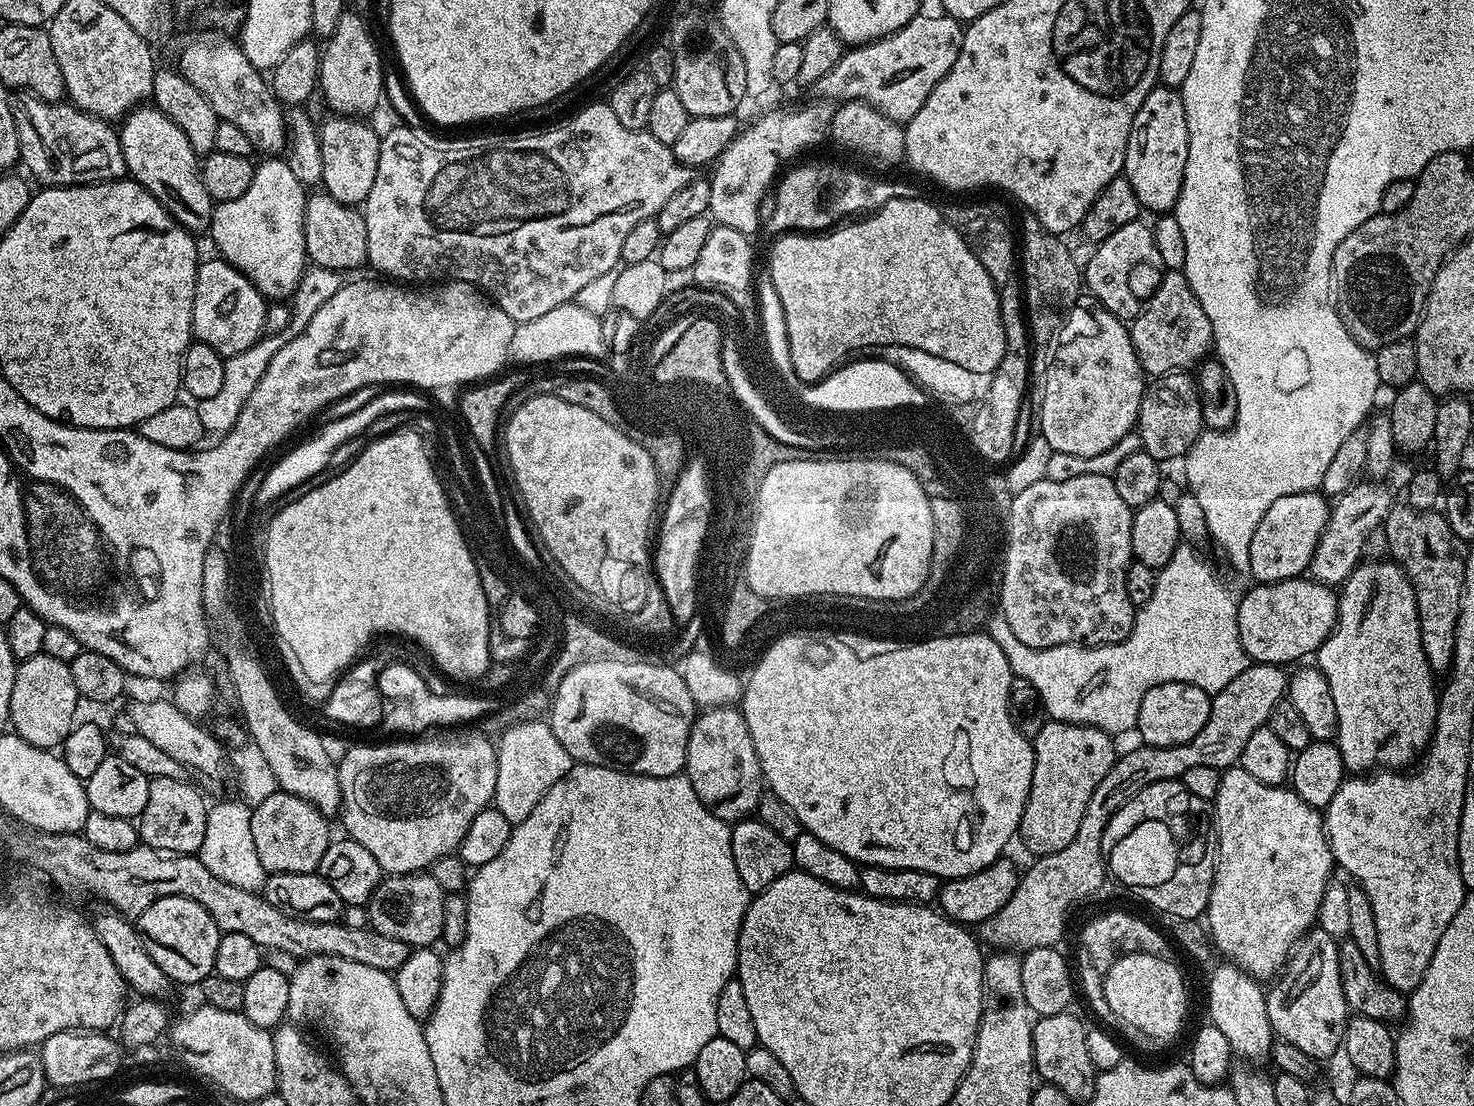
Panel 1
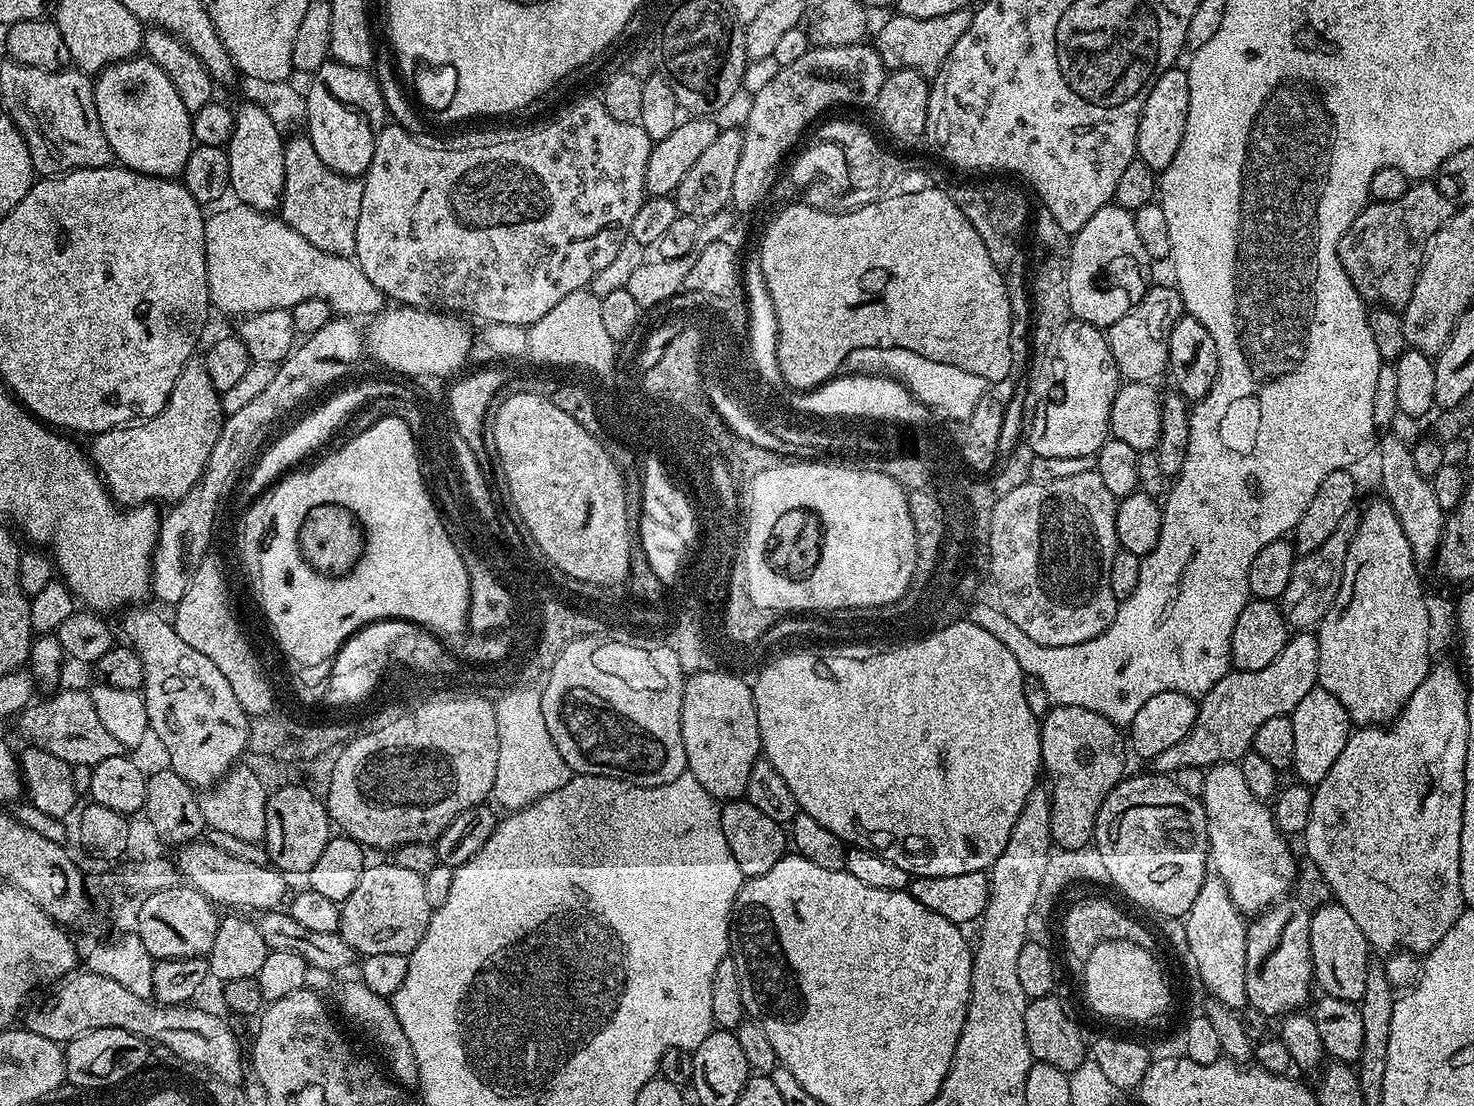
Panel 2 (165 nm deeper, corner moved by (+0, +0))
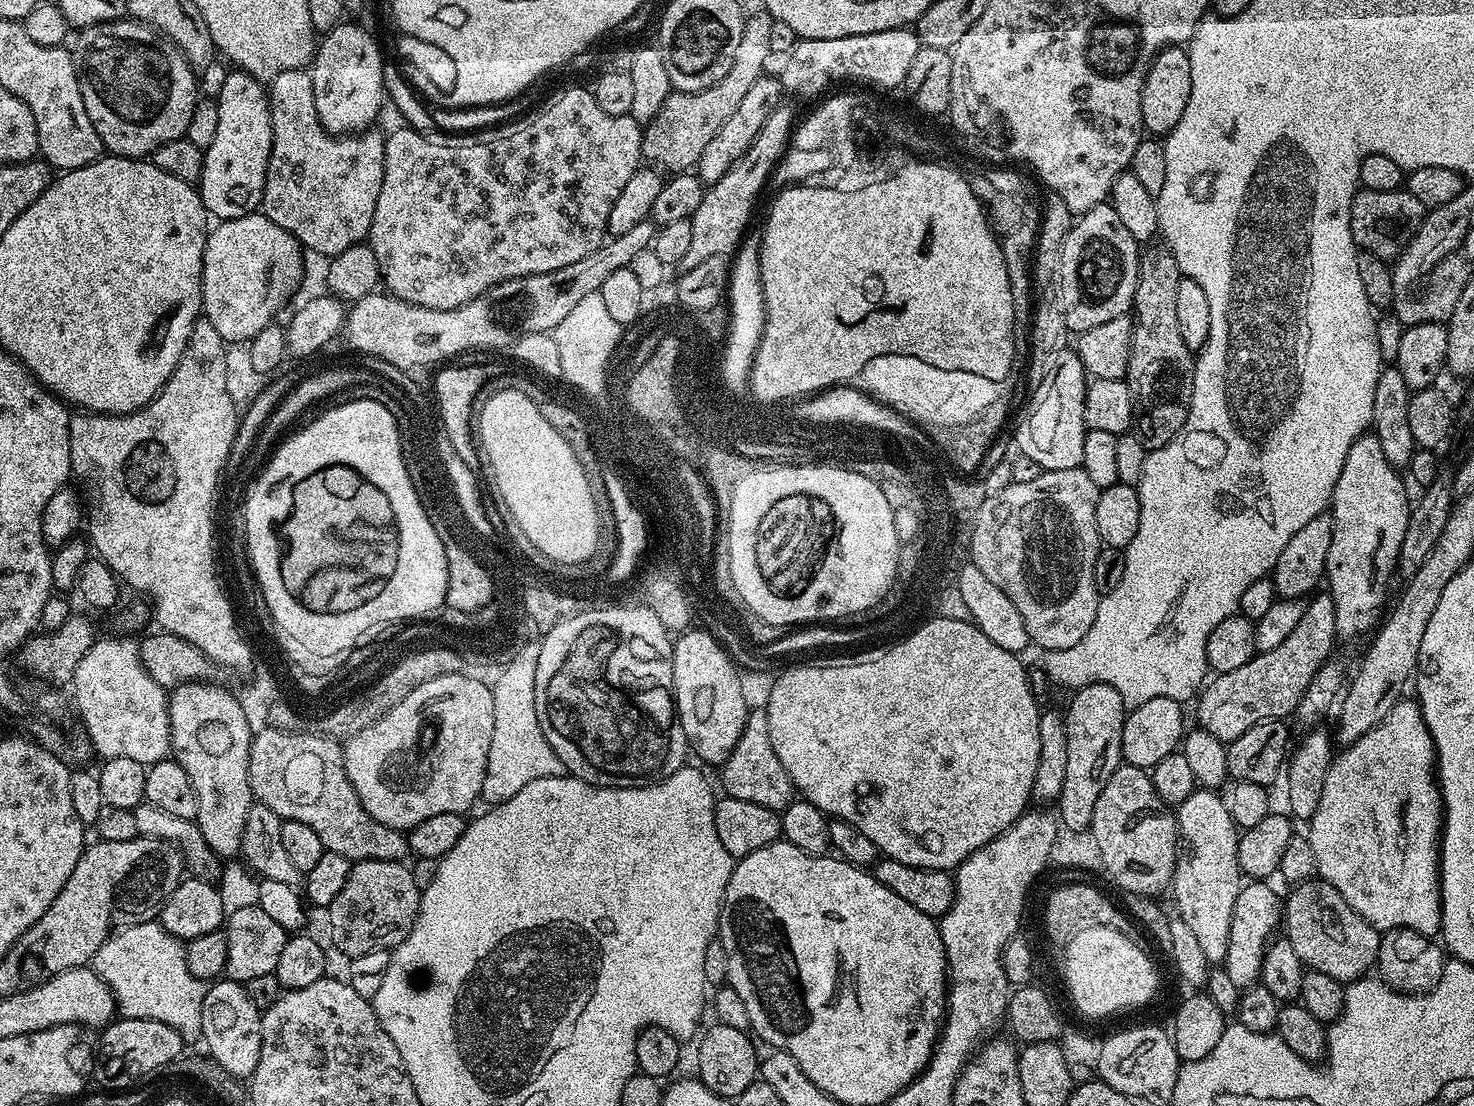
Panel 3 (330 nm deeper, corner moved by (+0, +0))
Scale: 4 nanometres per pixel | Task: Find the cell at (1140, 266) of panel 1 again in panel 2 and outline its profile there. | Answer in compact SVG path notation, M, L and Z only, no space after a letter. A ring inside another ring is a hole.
M1115 202L1102 206L1102 210L1072 236L1068 289L1073 317L1101 330L1108 329L1118 318L1130 314L1132 307L1148 293L1148 267L1153 264L1138 239L1132 212L1119 208Z

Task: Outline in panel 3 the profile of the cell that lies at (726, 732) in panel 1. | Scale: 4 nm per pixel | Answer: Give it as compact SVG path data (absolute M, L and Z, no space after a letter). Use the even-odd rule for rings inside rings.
M707 630L692 631L679 633L672 645L672 694L676 698L676 714L689 749L696 751L698 759L720 766L734 746L738 746L738 738L742 738L750 705L740 685L741 673L723 645Z

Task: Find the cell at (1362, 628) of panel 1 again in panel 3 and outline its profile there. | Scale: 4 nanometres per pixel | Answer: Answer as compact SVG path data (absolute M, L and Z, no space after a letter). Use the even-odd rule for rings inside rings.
M1374 434L1359 436L1354 446L1350 446L1346 462L1342 462L1342 474L1338 474L1338 482L1332 491L1332 537L1324 567L1326 588L1328 584L1327 591L1334 602L1337 637L1360 636L1368 631L1371 633L1377 627L1389 603L1388 583L1396 572L1402 538L1406 538L1406 522L1410 511L1410 499L1408 500L1408 492L1404 489L1405 477L1400 477L1396 472L1399 472L1397 465L1390 463L1386 454L1382 454L1382 445L1378 443L1378 438Z

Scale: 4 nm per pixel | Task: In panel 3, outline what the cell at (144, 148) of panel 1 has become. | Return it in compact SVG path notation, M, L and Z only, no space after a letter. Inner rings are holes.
M131 18L111 20L105 24L92 24L75 33L74 59L76 73L82 90L82 102L86 102L86 114L98 130L105 149L113 156L129 158L151 157L158 146L171 140L183 140L190 126L190 114L198 99L197 73L167 36L161 36L148 24L140 24Z

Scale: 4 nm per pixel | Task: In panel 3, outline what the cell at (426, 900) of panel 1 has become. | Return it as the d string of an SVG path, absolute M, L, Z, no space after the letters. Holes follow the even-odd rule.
M357 860L352 865L350 874L346 878L346 886L342 886L342 891L338 893L338 898L334 898L334 902L326 910L328 916L328 928L332 931L332 940L336 943L336 948L340 952L345 952L348 958L355 956L370 954L371 951L382 951L384 949L391 950L397 948L404 941L406 934L410 934L410 930L416 921L416 915L420 909L420 893L421 889L414 882L414 874L411 867L407 863L398 860Z

